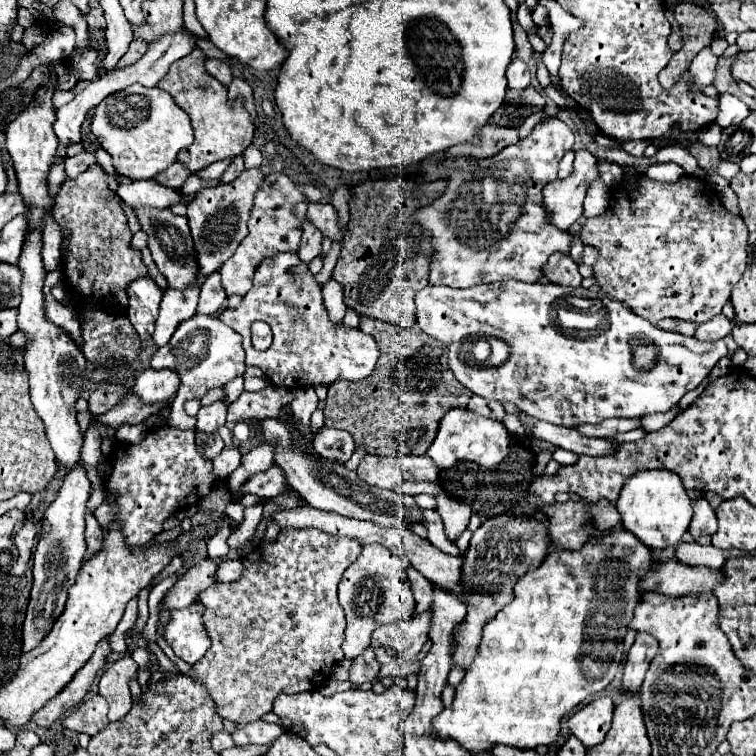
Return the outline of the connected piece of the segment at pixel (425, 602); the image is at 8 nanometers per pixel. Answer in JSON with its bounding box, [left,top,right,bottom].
[408,567,430,617]

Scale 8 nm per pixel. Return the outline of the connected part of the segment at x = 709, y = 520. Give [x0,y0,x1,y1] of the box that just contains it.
[688,497,716,539]

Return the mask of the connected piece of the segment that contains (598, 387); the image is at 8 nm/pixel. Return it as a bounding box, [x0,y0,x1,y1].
[416,281,728,427]

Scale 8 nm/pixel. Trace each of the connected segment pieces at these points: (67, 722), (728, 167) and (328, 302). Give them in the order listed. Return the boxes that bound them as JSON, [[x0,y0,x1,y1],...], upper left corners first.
[[62,693,108,735],[718,161,740,181],[322,277,346,323]]

